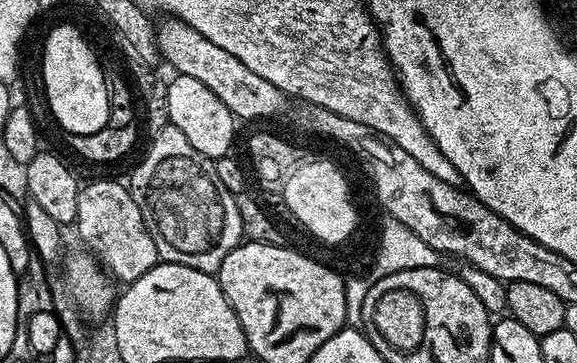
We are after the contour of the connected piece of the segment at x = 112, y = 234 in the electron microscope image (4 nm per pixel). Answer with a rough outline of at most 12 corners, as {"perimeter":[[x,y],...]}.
{"perimeter":[[122,181],[82,187],[76,228],[114,281],[159,262]]}

